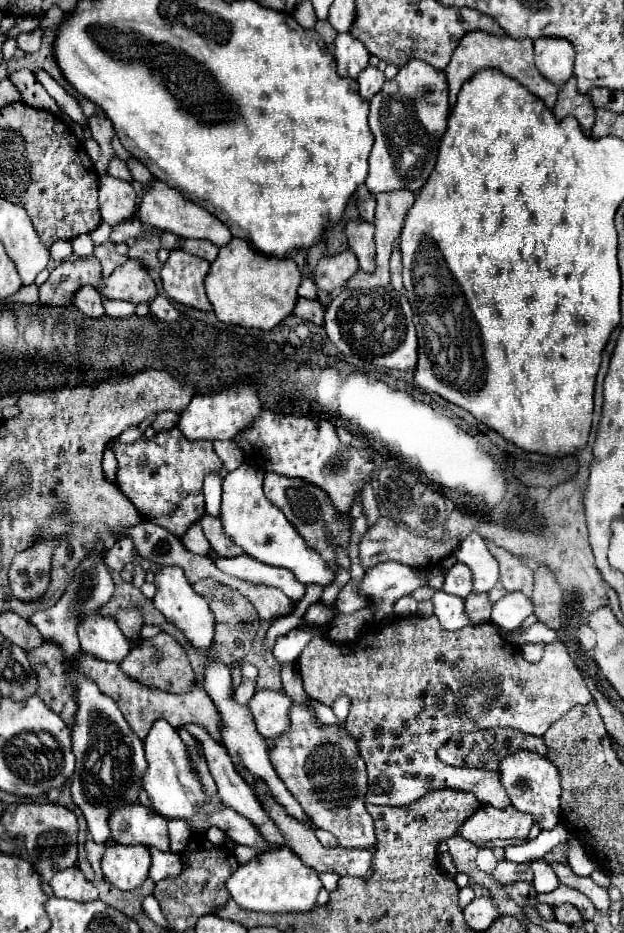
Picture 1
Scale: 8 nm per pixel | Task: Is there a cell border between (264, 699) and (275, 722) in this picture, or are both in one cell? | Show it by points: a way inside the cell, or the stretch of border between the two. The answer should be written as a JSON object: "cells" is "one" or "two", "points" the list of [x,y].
{"cells":"one","points":[[271,710]]}

